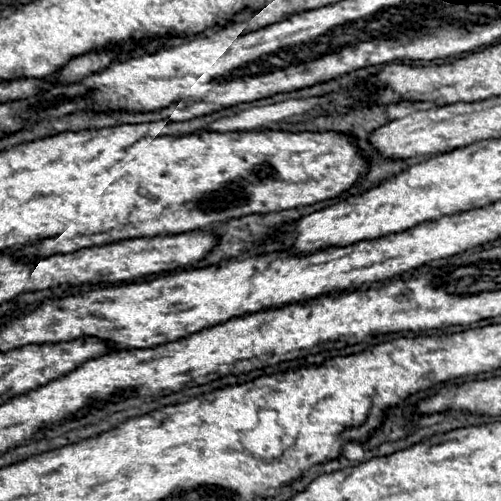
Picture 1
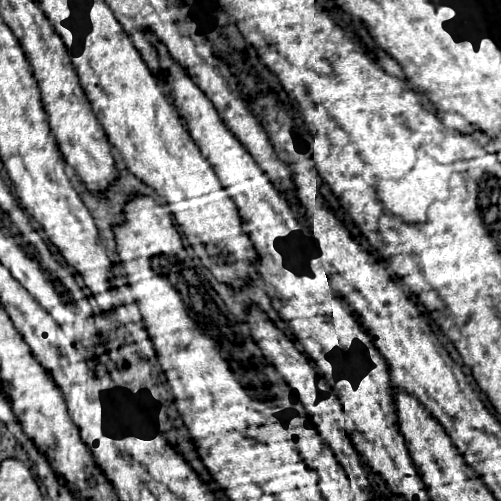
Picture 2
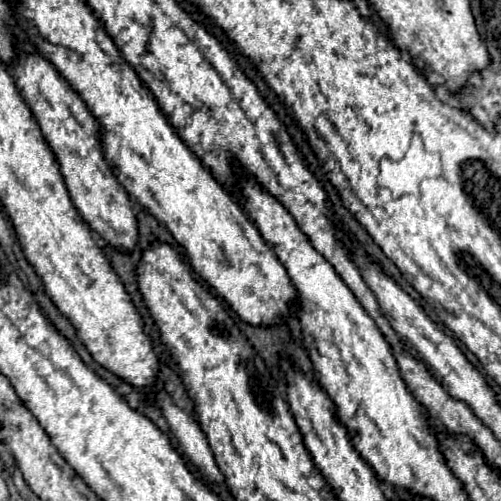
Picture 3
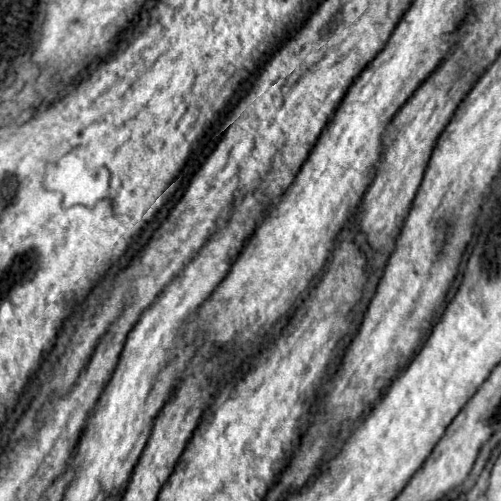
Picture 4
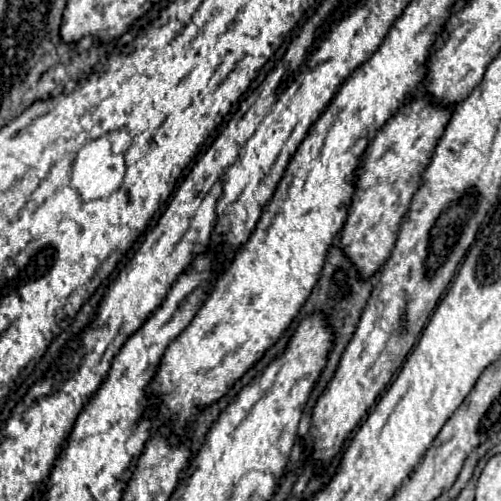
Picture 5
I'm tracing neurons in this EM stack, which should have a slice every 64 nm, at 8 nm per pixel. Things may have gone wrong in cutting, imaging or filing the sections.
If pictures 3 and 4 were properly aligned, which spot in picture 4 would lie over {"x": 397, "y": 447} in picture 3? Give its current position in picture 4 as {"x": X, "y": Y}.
{"x": 120, "y": 439}

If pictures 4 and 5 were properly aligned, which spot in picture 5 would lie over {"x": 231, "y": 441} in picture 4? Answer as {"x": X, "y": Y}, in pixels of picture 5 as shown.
{"x": 228, "y": 465}

